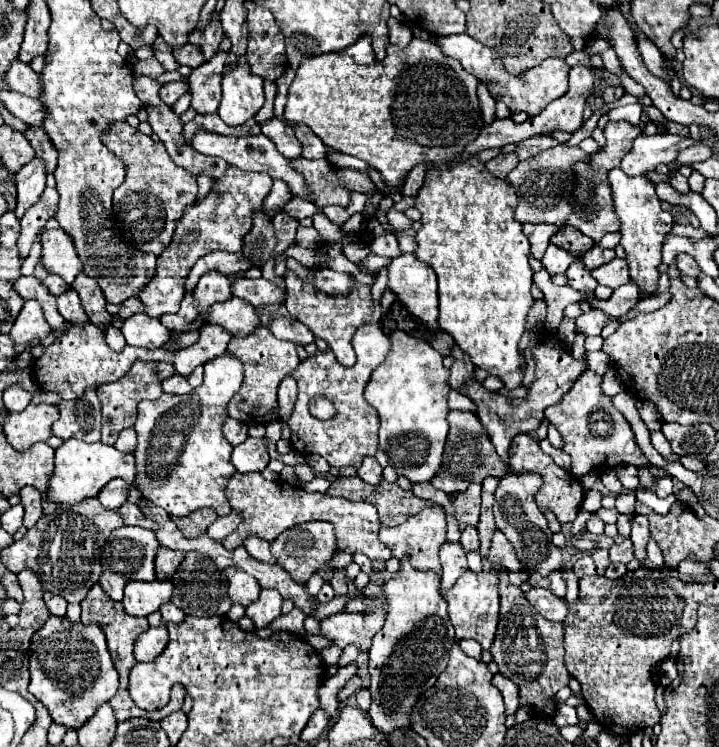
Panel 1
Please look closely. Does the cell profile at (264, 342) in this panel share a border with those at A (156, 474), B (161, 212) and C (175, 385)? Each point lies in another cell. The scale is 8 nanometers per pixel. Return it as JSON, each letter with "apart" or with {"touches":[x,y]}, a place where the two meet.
{"A":{"touches":[242,380]},"B":"apart","C":"apart"}

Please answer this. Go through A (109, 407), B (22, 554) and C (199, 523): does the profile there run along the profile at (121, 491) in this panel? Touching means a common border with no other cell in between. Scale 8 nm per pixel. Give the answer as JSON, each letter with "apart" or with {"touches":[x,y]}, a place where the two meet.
{"A":"apart","B":{"touches":[104,506]},"C":"apart"}

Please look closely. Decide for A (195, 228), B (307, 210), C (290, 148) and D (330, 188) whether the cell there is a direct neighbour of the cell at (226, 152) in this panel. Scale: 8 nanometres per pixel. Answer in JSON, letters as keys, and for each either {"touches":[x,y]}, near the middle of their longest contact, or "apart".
{"A":{"touches":[251,171]},"B":{"touches":[302,198]},"C":{"touches":[275,146]},"D":{"touches":[302,178]}}

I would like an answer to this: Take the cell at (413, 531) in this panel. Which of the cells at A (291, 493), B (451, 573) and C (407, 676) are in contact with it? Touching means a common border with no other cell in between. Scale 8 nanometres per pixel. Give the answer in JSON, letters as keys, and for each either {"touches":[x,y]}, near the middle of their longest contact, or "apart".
{"A":{"touches":[384,543]},"B":{"touches":[439,559]},"C":{"touches":[419,570]}}

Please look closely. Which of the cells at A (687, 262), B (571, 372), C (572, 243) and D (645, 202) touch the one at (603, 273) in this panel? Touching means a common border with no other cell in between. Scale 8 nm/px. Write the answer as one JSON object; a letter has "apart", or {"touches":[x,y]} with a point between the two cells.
{"A":"apart","B":"apart","C":"apart","D":{"touches":[628,268]}}

